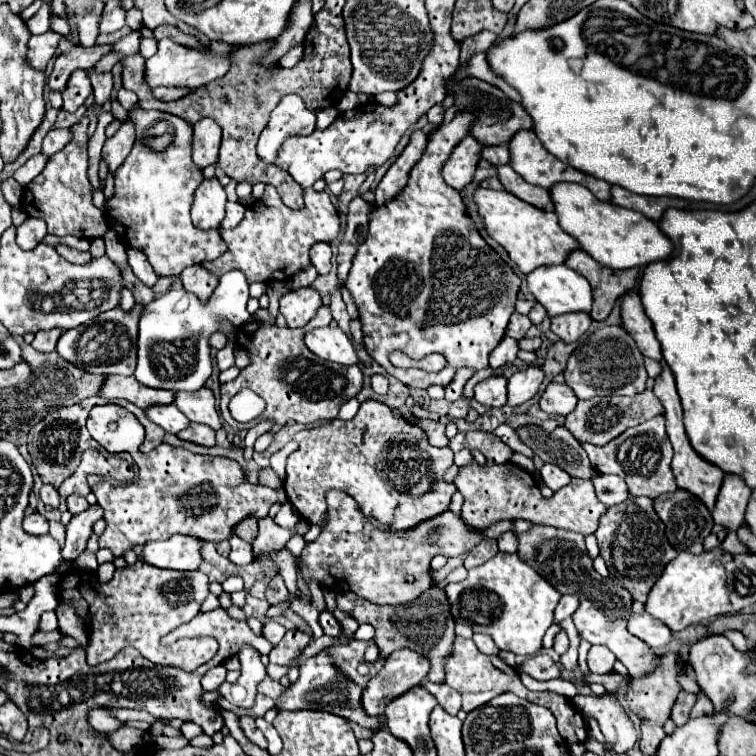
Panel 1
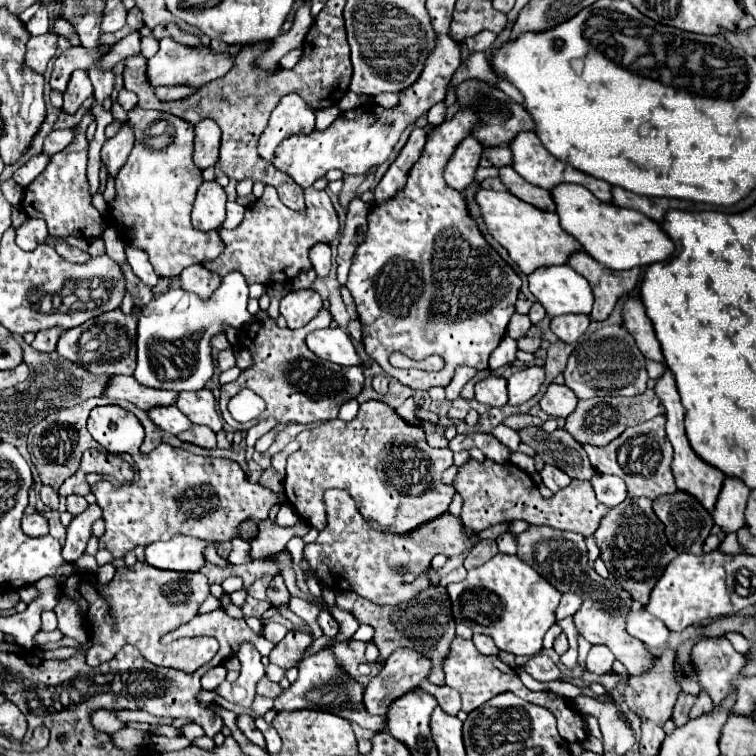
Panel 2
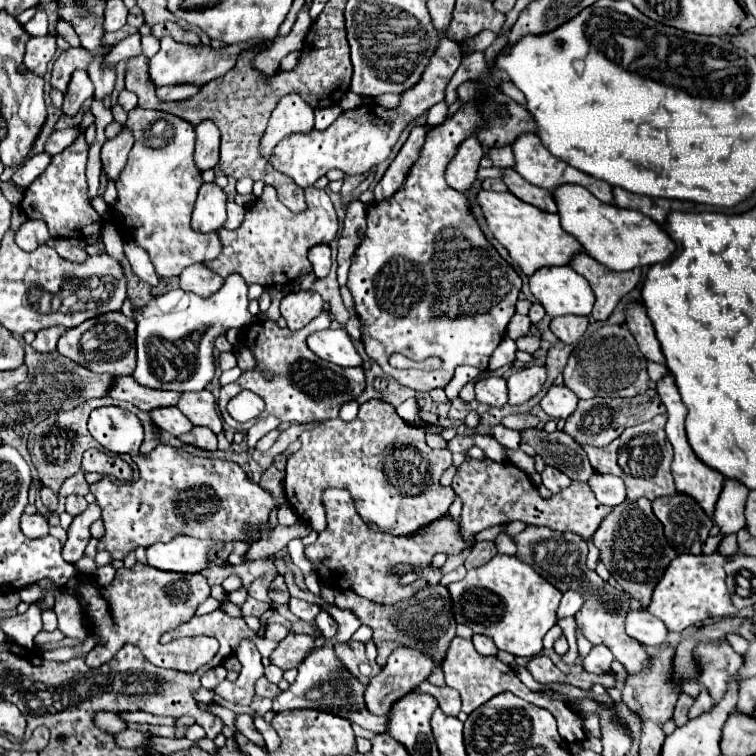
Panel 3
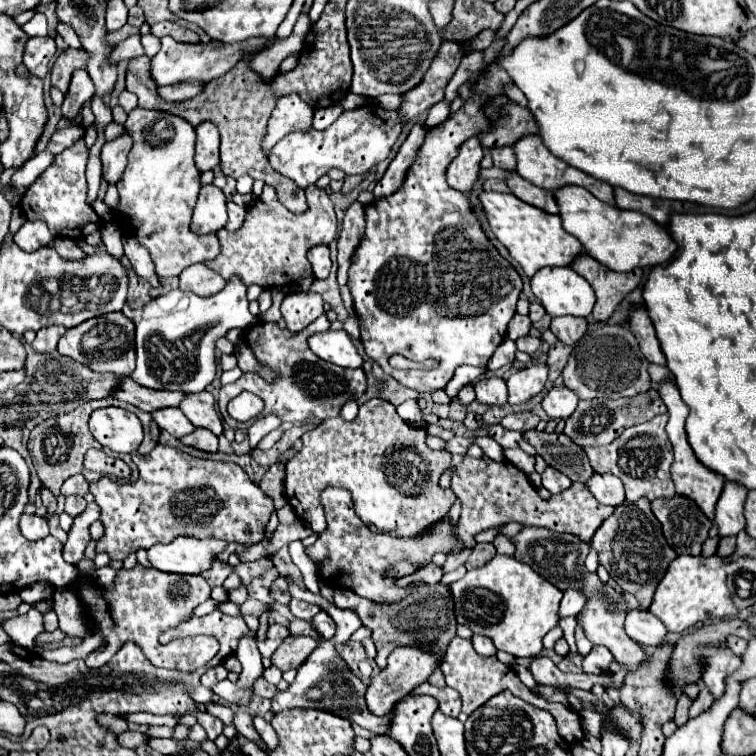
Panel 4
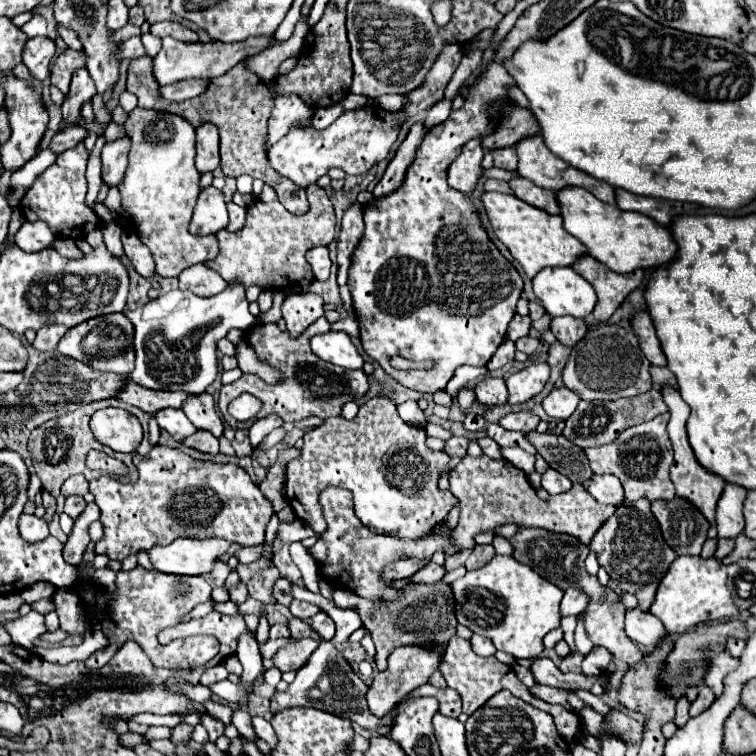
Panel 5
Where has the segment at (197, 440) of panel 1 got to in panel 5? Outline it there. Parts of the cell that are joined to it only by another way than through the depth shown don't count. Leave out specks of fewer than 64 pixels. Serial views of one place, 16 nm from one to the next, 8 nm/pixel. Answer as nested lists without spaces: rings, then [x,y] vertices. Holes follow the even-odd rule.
[[[198,430],[196,436],[190,436],[188,440],[184,440],[186,446],[202,452],[202,454],[212,454],[216,456],[220,450],[218,450],[218,440],[210,434],[210,432],[204,432],[204,430]]]

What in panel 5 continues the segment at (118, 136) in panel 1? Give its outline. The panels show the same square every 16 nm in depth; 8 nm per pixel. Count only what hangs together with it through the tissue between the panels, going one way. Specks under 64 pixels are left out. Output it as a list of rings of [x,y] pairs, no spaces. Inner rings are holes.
[[[126,136],[104,144],[102,180],[106,182],[106,186],[118,186],[124,180],[124,172],[128,168],[128,150],[130,150],[130,140]]]

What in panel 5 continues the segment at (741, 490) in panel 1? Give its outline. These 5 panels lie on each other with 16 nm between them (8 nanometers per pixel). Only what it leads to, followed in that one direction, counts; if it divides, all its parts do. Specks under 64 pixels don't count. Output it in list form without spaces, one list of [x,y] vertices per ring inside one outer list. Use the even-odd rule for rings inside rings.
[[[726,484],[722,498],[718,502],[718,510],[716,510],[718,538],[738,538],[738,534],[742,532],[742,528],[744,528],[744,516],[742,516],[744,496],[746,496],[744,488]]]

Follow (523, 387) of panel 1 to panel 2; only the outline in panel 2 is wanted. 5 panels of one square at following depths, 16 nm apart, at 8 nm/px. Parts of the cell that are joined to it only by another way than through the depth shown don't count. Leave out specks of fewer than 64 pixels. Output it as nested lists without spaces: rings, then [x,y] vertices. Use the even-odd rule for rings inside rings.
[[[530,366],[510,374],[508,378],[508,404],[518,406],[536,396],[546,380],[546,372],[542,366]]]

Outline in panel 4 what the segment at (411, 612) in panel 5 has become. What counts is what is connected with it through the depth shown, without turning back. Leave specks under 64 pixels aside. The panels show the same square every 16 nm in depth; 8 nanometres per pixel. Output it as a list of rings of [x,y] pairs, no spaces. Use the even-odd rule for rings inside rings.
[[[438,582],[438,584],[422,584],[422,586],[416,586],[412,588],[412,592],[404,598],[404,600],[398,600],[396,604],[376,604],[372,600],[364,600],[360,596],[356,596],[351,590],[336,589],[334,592],[334,604],[341,609],[354,610],[362,625],[366,628],[370,628],[372,631],[372,640],[376,647],[376,664],[380,670],[386,668],[386,658],[390,656],[390,652],[398,646],[418,646],[422,650],[428,650],[428,652],[446,652],[448,648],[448,642],[454,638],[456,634],[456,616],[454,616],[454,600],[452,600],[452,594],[450,594],[450,586]]]

